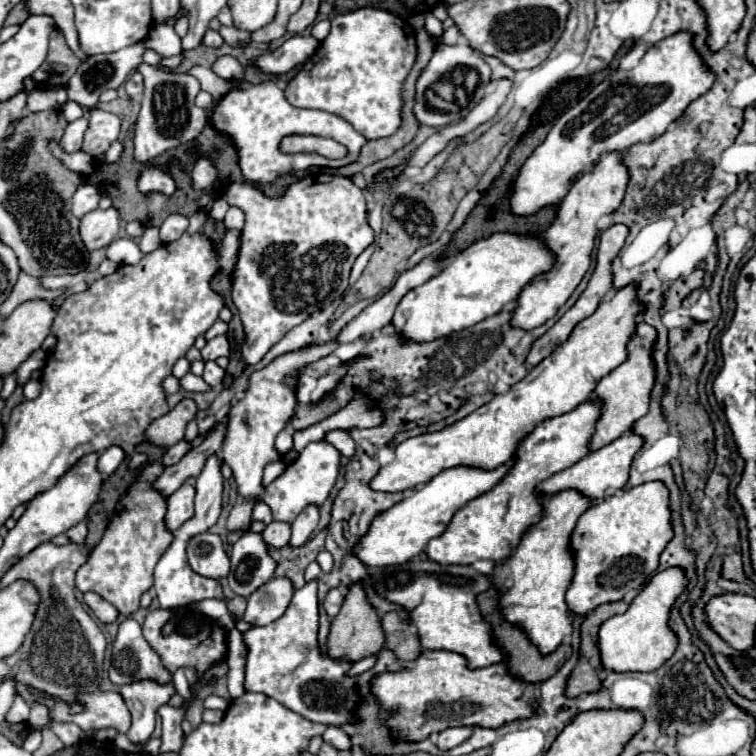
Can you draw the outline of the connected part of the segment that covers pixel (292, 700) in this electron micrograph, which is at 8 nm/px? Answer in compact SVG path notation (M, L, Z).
M317 579L293 593L291 605L277 621L253 627L243 633L249 647L245 667L245 689L277 699L283 707L301 717L323 725L353 725L357 723L357 707L361 697L357 693L357 679L347 675L353 663L345 659L331 659L319 649L319 601Z

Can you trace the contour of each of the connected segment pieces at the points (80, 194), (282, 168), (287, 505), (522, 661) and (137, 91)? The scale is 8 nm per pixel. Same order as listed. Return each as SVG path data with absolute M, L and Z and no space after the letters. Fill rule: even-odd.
M89 183L81 185L73 195L73 213L81 219L85 213L97 209L99 199L101 199L101 191L95 185Z
M229 55L217 59L215 65L213 65L213 71L219 77L223 77L231 83L243 85L243 91L229 91L223 97L223 101L213 111L211 121L213 121L213 127L219 133L227 133L235 139L235 149L239 153L239 159L243 159L243 173L247 175L247 179L257 181L257 183L267 181L269 167L271 167L271 181L273 181L277 175L283 175L283 173L293 171L293 169L343 167L343 165L347 165L347 163L351 163L359 157L359 151L361 151L361 145L363 145L361 135L357 135L357 131L345 119L341 119L333 113L327 113L327 111L293 107L285 99L283 91L273 81L259 83L259 85L249 85L243 79L243 67L237 63L237 59L233 59ZM291 135L315 135L315 137L337 139L339 143L343 143L349 149L349 157L333 161L333 159L327 159L323 155L307 155L307 153L287 155L287 153L281 151L281 141L285 137L291 137ZM253 167L255 167L255 173L253 173Z
M309 443L301 453L299 459L291 465L287 465L285 473L281 477L277 477L263 495L263 501L271 507L273 511L273 519L275 521L287 521L293 523L295 517L311 503L321 505L329 491L333 489L337 475L339 475L339 467L341 467L341 455L339 451L335 451L335 447L331 447L331 443Z
M485 591L483 595L477 595L477 603L479 603L479 609L481 613L485 615L485 619L491 623L493 627L493 635L495 639L499 641L499 645L509 653L507 657L507 665L509 665L509 671L525 681L531 681L531 683L539 683L543 679L549 679L569 657L571 657L571 645L565 645L561 643L551 655L539 655L539 649L527 639L527 635L523 633L521 627L515 627L515 623L507 623L503 619L503 615L499 615L499 607L495 607L495 591Z
M135 71L135 73L127 79L125 89L127 89L129 97L139 97L139 95L141 95L141 91L143 91L143 77L141 77L139 71Z

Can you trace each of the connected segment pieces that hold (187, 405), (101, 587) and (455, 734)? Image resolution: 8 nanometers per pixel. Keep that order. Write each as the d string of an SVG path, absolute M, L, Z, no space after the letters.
M183 399L177 407L173 407L167 415L149 423L145 431L145 439L157 447L171 447L185 437L185 427L197 415L197 405L191 399Z
M153 461L139 471L127 487L119 509L111 515L103 539L93 549L87 563L79 567L75 577L79 591L99 593L123 615L131 615L139 609L141 595L153 587L155 563L161 559L163 549L171 543L171 533L163 523L163 515L167 513L167 497L155 489L155 481L163 469L165 467L161 461Z
M449 727L449 729L439 731L437 735L433 735L433 741L435 741L435 745L437 745L439 749L447 751L447 749L457 747L457 745L461 745L463 741L467 741L467 739L471 737L471 733L473 733L471 727Z

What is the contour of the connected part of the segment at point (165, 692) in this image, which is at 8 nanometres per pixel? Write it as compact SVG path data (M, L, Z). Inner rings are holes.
M143 679L139 683L127 683L117 689L125 699L131 715L133 725L127 731L127 737L135 745L145 745L151 737L151 729L155 725L157 709L177 693L173 681L171 683L151 683L151 679ZM135 725L139 729L135 729Z

